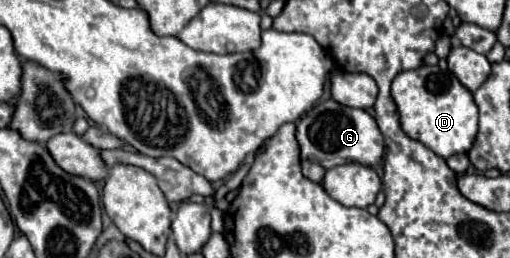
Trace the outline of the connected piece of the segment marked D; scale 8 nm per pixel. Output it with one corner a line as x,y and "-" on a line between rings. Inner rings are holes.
420,66
410,72
400,72
392,80
390,94
400,116
400,126
408,138
422,142
442,158
470,150
478,134
478,108
472,92
466,90
450,70

